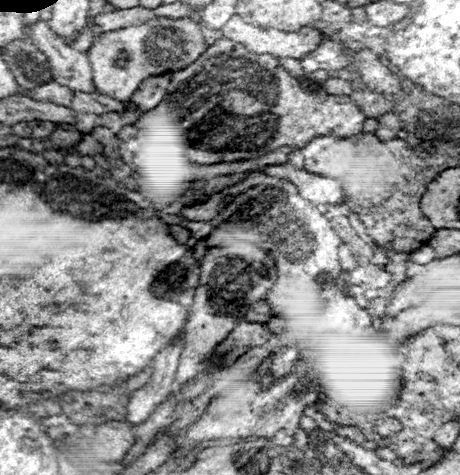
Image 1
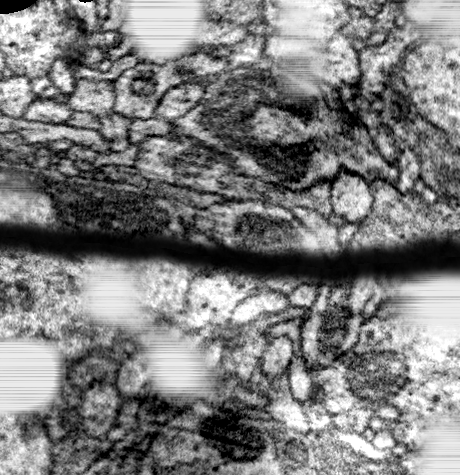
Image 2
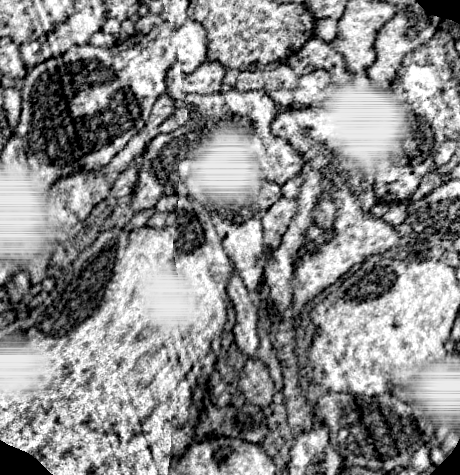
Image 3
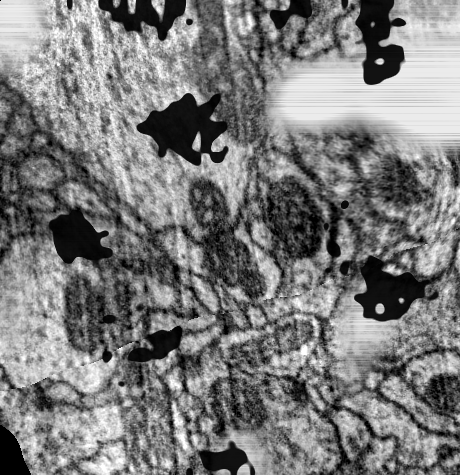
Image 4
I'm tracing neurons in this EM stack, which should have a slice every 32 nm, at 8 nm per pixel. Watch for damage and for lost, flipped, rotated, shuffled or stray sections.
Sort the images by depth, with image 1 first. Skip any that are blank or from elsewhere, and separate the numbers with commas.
1, 3, 2, 4

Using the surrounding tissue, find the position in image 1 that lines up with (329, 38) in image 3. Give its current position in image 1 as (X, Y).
(415, 262)

